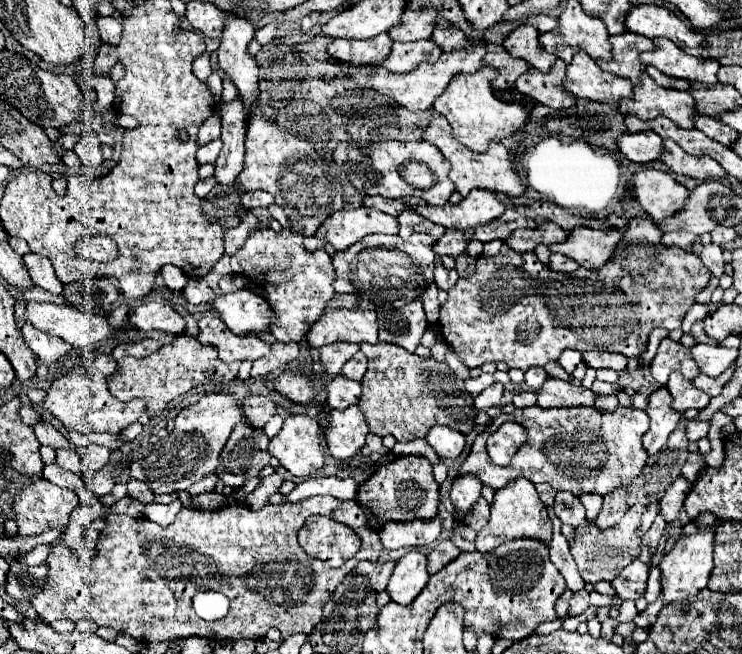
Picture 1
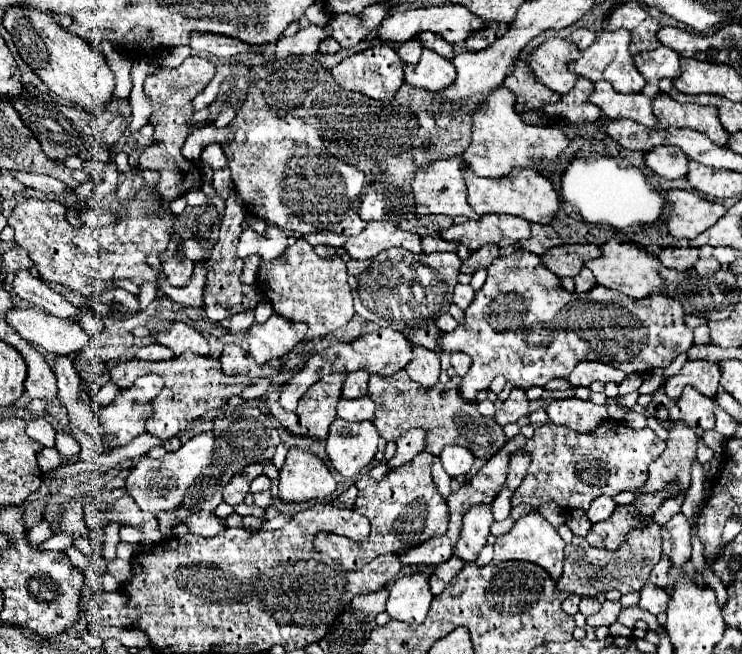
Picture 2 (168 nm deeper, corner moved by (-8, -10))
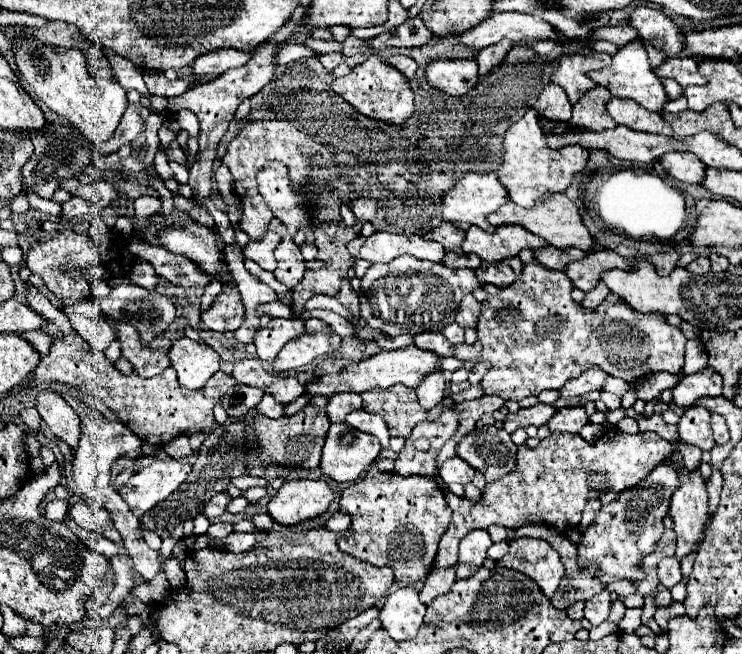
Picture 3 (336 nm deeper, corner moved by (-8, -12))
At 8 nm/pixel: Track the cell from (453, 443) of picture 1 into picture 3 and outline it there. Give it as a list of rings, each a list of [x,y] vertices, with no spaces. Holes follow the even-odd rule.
[[[458,456],[446,460],[446,462],[440,466],[440,478],[442,478],[446,484],[452,484],[452,482],[468,484],[468,482],[472,482],[474,472],[476,472],[476,470],[474,470],[470,464],[466,464],[464,460],[460,460]]]

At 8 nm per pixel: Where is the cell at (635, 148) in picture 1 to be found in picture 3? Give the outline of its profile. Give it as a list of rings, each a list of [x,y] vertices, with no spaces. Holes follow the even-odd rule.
[[[668,152],[660,158],[664,170],[680,182],[702,184],[706,176],[706,164],[692,152]]]

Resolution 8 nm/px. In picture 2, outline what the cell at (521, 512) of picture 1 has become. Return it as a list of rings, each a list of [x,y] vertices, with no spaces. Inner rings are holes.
[[[532,510],[530,514],[516,520],[510,532],[496,538],[492,564],[500,564],[504,560],[526,560],[526,562],[534,562],[534,564],[546,568],[552,574],[552,578],[558,580],[562,574],[562,560],[564,560],[562,550],[564,550],[564,540],[556,532],[556,528],[538,510]]]

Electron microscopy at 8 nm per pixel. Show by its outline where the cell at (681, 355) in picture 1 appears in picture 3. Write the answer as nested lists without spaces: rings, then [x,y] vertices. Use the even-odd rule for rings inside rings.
[[[704,368],[696,374],[684,376],[684,380],[674,386],[674,404],[678,406],[692,406],[702,396],[720,396],[722,394],[722,380],[720,374]]]

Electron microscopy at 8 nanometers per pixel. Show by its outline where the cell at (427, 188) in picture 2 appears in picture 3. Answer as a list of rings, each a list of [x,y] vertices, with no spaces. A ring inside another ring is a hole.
[[[466,174],[456,186],[442,198],[442,218],[446,222],[468,222],[486,232],[496,232],[496,228],[486,220],[488,214],[496,212],[510,200],[506,186],[498,180],[496,174]]]

